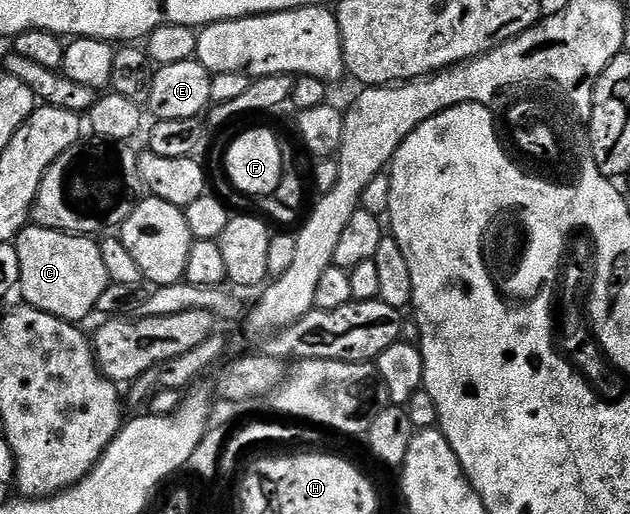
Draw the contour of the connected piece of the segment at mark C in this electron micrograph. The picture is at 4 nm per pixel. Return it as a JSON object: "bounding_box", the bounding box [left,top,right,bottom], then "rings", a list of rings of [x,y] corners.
{"bounding_box":[16,224,112,324],"rings":[[[28,224],[19,231],[16,245],[20,257],[18,289],[23,292],[22,301],[45,312],[48,319],[80,324],[96,313],[98,301],[112,281],[102,259],[100,243],[79,232],[67,233],[66,229],[54,230],[42,224]]]}

